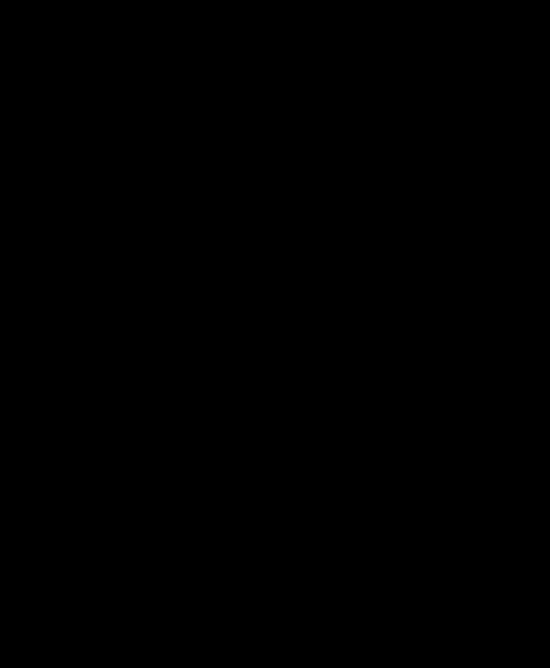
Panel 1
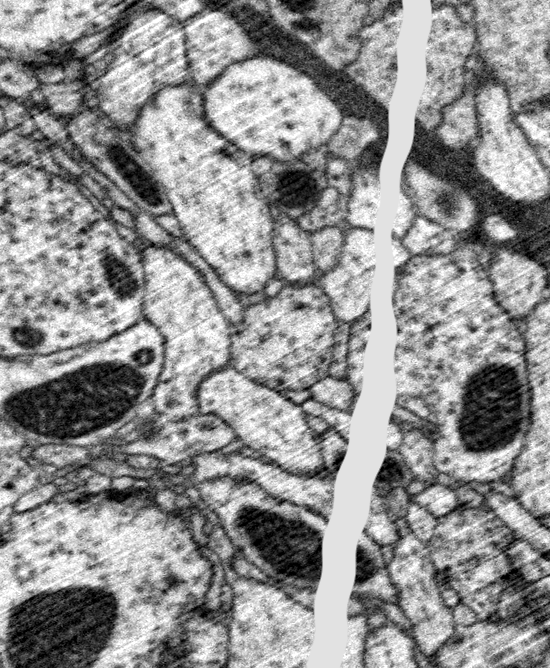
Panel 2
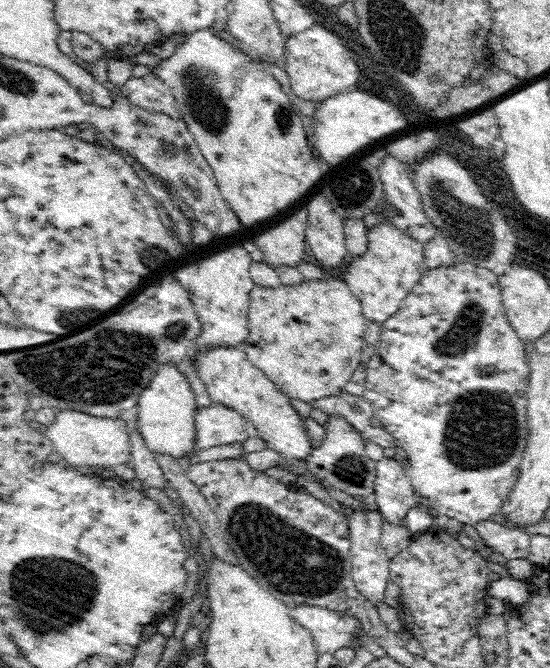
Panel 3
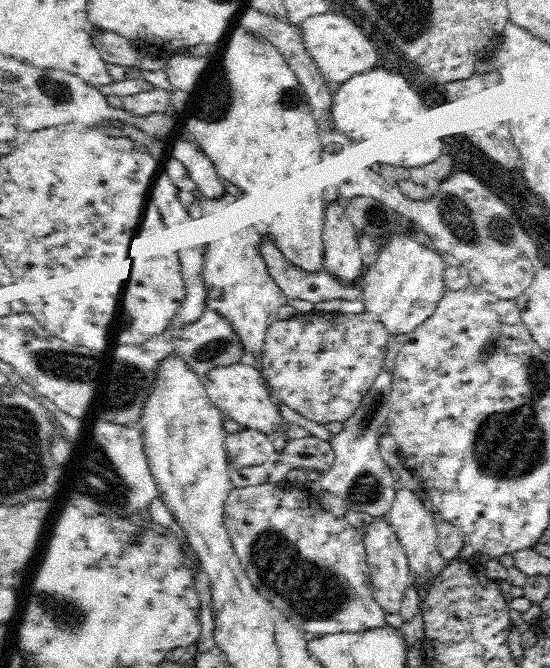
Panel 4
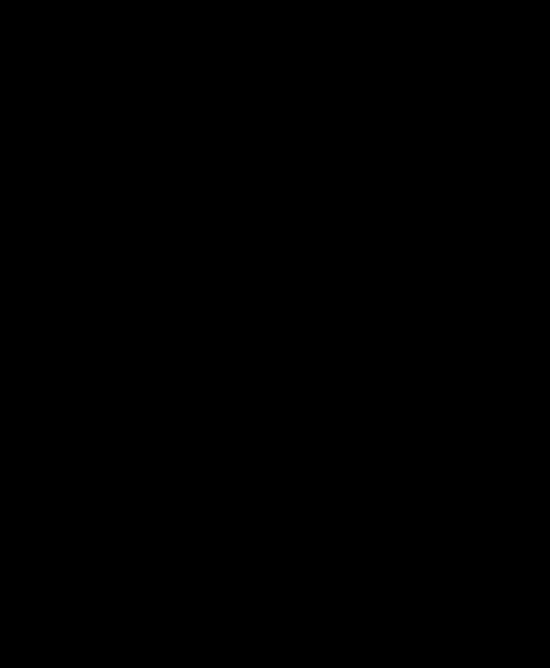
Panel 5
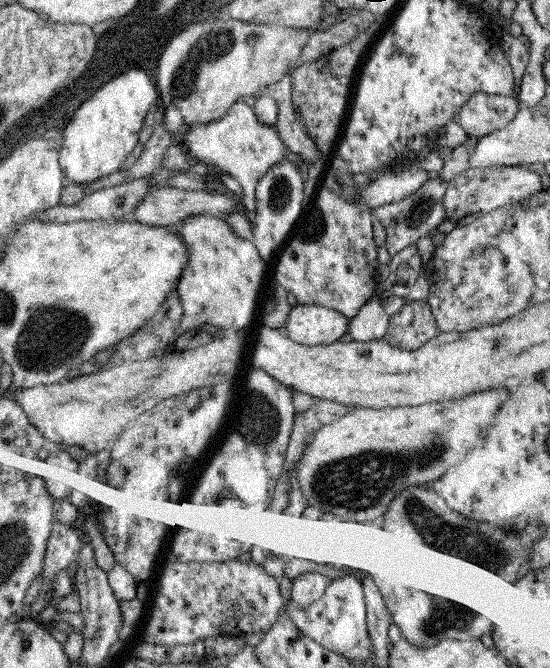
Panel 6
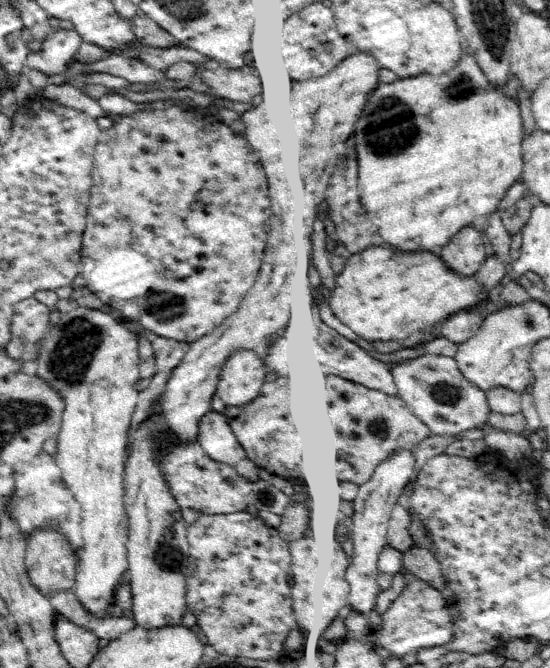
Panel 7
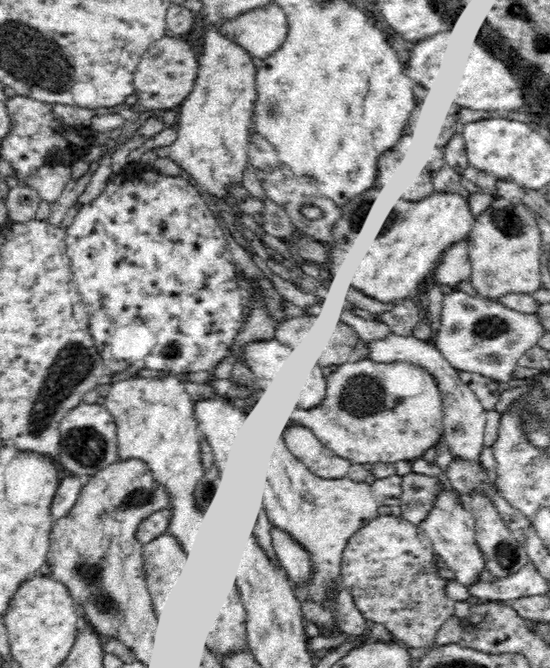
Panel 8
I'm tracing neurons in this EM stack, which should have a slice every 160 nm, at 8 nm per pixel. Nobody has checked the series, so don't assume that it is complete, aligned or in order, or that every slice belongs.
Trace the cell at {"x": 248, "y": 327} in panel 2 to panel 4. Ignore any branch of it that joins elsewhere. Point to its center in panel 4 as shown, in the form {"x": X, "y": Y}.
{"x": 320, "y": 365}

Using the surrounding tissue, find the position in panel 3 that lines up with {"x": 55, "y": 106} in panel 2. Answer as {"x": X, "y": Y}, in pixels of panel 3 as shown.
{"x": 111, "y": 87}

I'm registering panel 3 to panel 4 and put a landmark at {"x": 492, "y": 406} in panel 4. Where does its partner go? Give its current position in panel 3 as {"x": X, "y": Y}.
{"x": 490, "y": 395}

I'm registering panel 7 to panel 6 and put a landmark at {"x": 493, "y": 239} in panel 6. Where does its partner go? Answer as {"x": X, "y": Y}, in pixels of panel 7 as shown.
{"x": 249, "y": 567}

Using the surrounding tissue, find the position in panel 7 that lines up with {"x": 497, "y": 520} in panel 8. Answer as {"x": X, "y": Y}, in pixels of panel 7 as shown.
{"x": 383, "y": 583}

